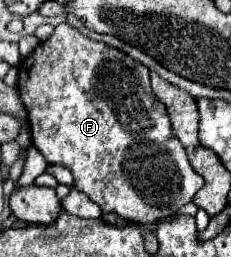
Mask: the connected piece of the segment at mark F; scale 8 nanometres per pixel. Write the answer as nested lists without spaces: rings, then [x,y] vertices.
[[[62,23],[54,29],[52,37],[44,43],[40,43],[36,47],[36,51],[26,57],[20,67],[18,67],[18,93],[28,109],[28,119],[30,119],[30,133],[32,133],[32,141],[34,145],[42,151],[42,155],[46,157],[48,163],[58,163],[58,165],[64,165],[72,171],[74,175],[74,189],[86,193],[94,203],[100,205],[100,209],[104,213],[118,213],[122,219],[126,221],[136,221],[136,223],[144,223],[144,225],[150,225],[162,217],[170,217],[170,215],[176,215],[178,209],[186,203],[192,201],[192,197],[196,195],[196,191],[204,185],[204,179],[192,169],[192,165],[188,163],[188,157],[186,157],[186,151],[184,147],[178,143],[178,139],[174,137],[172,133],[172,127],[170,127],[170,119],[168,119],[168,113],[166,113],[166,107],[164,103],[160,103],[152,89],[150,89],[150,69],[144,67],[142,63],[138,65],[138,61],[134,61],[130,55],[124,55],[122,51],[110,47],[110,45],[104,45],[104,43],[98,43],[98,41],[90,41],[88,37],[84,37],[80,31],[76,31],[72,25],[68,23]]]

